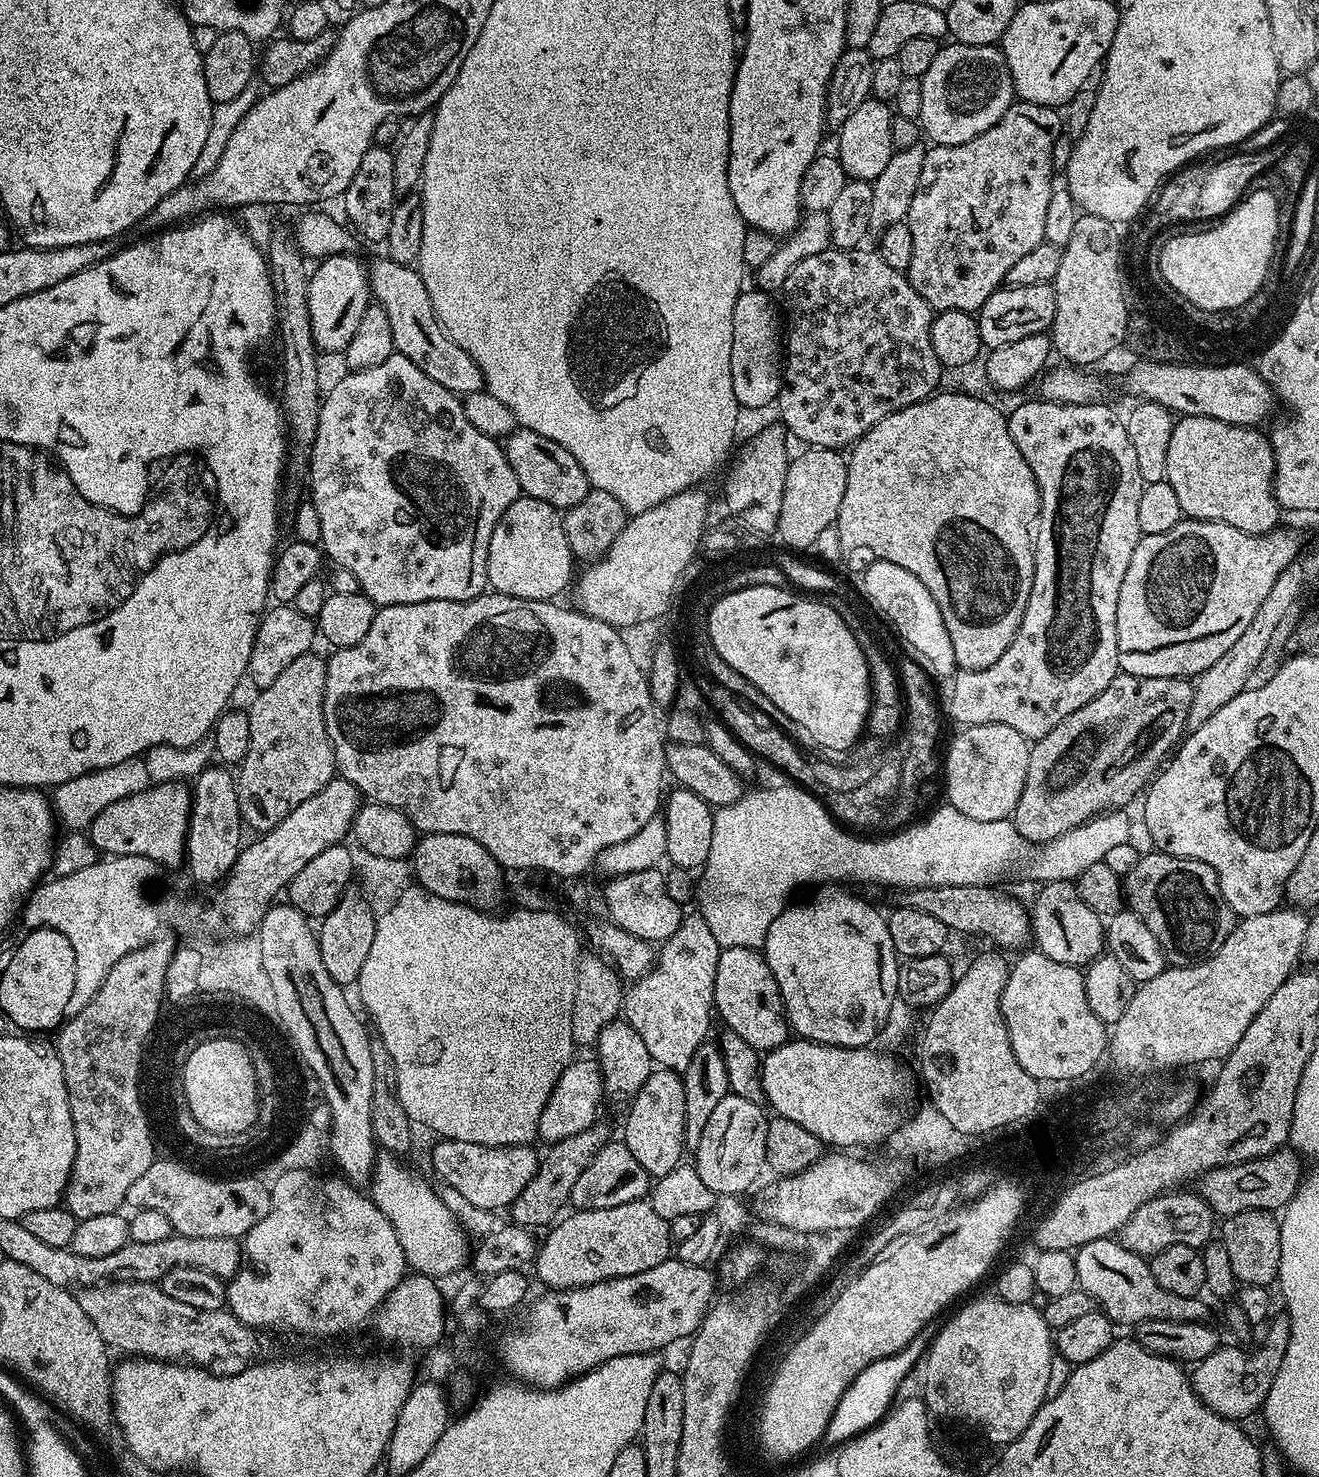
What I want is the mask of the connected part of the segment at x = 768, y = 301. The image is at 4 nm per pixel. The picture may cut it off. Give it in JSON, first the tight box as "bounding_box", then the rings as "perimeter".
{"bounding_box":[730,290,784,410],"perimeter":[[[759,290],[741,291],[738,302],[734,302],[734,342],[730,346],[730,378],[734,382],[734,398],[740,403],[741,409],[748,410],[748,408],[764,408],[767,404],[775,405],[780,395],[780,388],[784,384],[784,374],[782,371],[782,316],[778,311],[778,304],[776,304],[771,295],[767,292]]]}

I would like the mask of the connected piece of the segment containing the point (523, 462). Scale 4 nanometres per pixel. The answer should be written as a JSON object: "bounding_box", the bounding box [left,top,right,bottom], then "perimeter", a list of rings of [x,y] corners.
{"bounding_box":[502,427,590,510],"perimeter":[[[517,427],[515,432],[506,437],[502,447],[510,462],[510,470],[514,470],[514,478],[518,478],[523,495],[533,496],[558,510],[567,510],[578,506],[582,498],[590,490],[590,485],[582,466],[558,442],[550,442],[550,438],[542,438],[542,434],[534,434],[534,430]]]}

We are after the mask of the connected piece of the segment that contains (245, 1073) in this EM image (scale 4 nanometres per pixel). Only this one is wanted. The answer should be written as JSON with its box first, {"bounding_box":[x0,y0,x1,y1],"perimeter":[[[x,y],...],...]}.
{"bounding_box":[184,1038,258,1138],"perimeter":[[[218,1038],[195,1048],[188,1059],[188,1077],[184,1081],[188,1083],[186,1100],[190,1111],[207,1132],[232,1138],[253,1127],[258,1105],[254,1100],[255,1068],[250,1062],[249,1049],[238,1041]]]}

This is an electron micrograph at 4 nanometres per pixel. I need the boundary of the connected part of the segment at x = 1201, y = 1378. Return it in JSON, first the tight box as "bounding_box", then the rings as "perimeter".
{"bounding_box":[1190,1314,1290,1421],"perimeter":[[[1280,1314],[1276,1320],[1276,1333],[1269,1344],[1261,1346],[1257,1352],[1248,1353],[1240,1346],[1227,1348],[1221,1346],[1214,1354],[1199,1361],[1190,1372],[1194,1394],[1214,1414],[1225,1416],[1228,1420],[1243,1421],[1243,1416],[1251,1412],[1259,1413],[1264,1407],[1264,1399],[1270,1394],[1270,1386],[1282,1366],[1282,1358],[1286,1358],[1286,1346],[1290,1346],[1290,1322],[1287,1315]]]}

